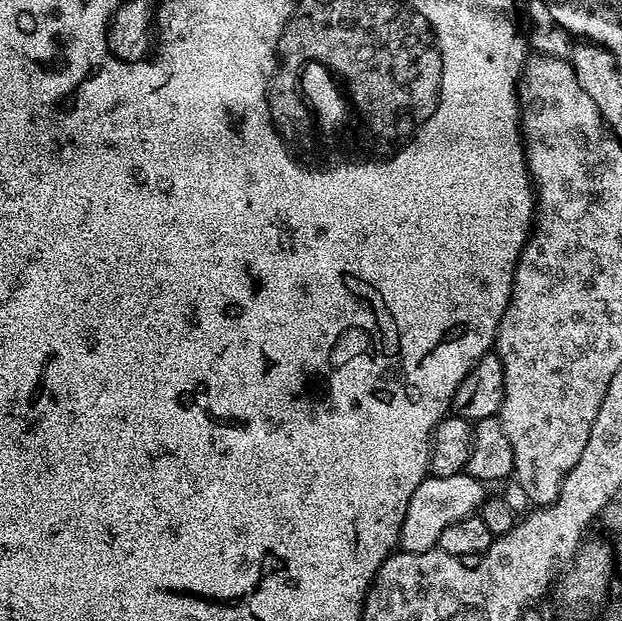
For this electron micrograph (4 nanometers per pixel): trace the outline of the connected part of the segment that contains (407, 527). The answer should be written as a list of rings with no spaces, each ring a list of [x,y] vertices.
[[[467,472],[454,476],[426,477],[418,488],[414,488],[414,496],[410,496],[410,504],[406,504],[406,518],[402,520],[400,533],[400,550],[406,552],[426,552],[439,547],[440,537],[450,524],[463,518],[473,517],[484,505],[486,497],[485,483],[474,480]]]

